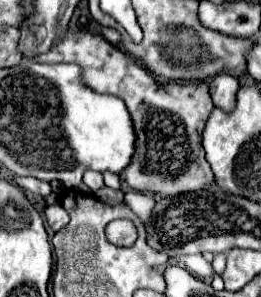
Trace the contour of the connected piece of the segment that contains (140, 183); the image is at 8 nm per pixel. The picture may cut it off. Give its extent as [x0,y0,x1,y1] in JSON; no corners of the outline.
[32,29,214,197]

